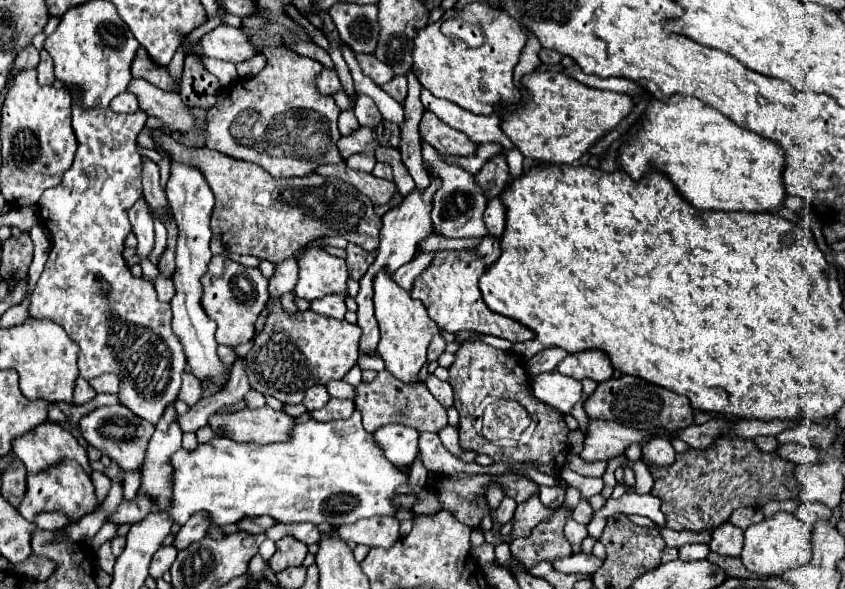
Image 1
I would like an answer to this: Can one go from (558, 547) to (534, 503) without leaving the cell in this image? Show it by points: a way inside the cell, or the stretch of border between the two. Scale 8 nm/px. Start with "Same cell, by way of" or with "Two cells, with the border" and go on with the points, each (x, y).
Two cells, with the border (513, 539), (529, 536), (535, 526), (538, 526), (544, 519), (548, 519), (550, 515), (555, 515), (557, 511)

